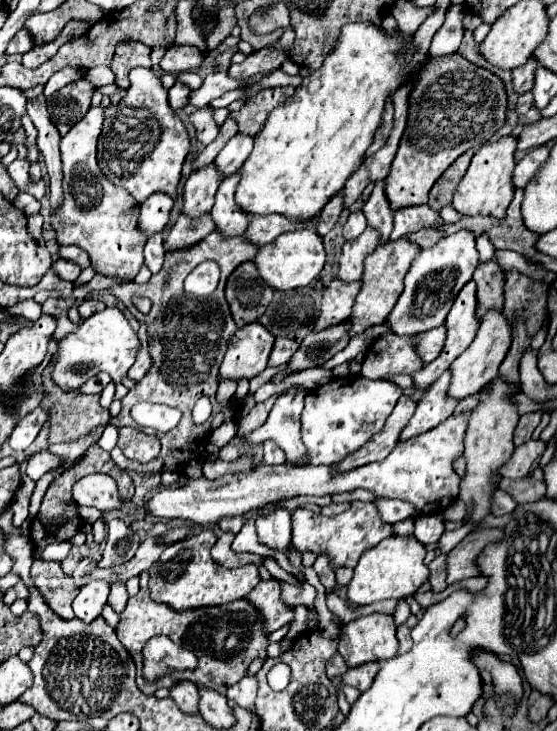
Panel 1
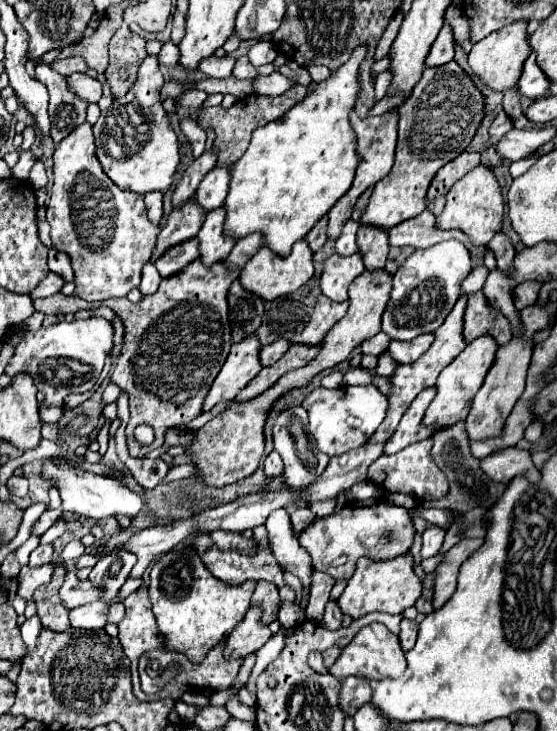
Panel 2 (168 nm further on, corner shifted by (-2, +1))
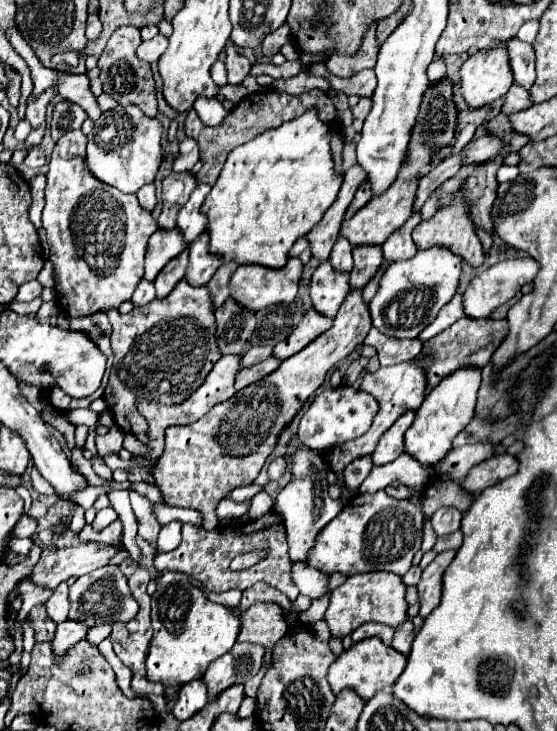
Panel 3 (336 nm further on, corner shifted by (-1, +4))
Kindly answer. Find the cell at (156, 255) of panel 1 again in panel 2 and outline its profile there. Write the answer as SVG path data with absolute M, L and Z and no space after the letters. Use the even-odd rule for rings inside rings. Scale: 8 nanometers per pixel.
M146 263L144 269L142 269L142 283L138 287L140 293L142 295L152 295L152 293L156 293L158 285L160 285L160 275L158 275L156 267L152 263Z

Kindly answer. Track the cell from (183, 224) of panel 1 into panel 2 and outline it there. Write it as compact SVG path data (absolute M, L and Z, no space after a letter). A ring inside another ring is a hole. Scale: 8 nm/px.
M190 239L186 243L180 243L180 245L168 249L160 257L160 261L156 261L154 265L156 265L160 277L162 279L168 279L168 277L180 273L188 263L192 263L196 259L198 259L198 241L196 239Z

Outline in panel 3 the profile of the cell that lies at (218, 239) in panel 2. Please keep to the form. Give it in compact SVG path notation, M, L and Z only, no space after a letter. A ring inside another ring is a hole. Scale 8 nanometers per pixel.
M201 232L189 246L189 266L185 278L193 286L207 284L219 266L221 266L219 254L209 252L209 234Z

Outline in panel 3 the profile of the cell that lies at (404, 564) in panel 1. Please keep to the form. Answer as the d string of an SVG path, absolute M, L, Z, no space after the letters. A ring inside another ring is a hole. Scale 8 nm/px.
M363 572L351 574L339 588L331 592L329 608L325 612L325 620L333 636L351 634L357 626L365 622L383 622L393 628L407 620L407 600L405 600L407 586L403 584L401 576L391 572Z

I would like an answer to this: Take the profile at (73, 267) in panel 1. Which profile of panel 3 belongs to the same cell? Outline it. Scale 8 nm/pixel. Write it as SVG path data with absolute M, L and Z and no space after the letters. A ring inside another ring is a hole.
M29 280L29 282L19 286L19 294L15 296L14 300L17 302L31 302L33 298L41 296L41 292L43 292L43 286L37 280Z

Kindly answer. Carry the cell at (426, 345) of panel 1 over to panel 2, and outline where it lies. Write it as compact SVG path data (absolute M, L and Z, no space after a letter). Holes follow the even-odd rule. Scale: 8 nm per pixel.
M420 335L416 339L412 339L412 341L390 341L388 353L400 365L412 363L432 345L432 341L434 341L432 335Z

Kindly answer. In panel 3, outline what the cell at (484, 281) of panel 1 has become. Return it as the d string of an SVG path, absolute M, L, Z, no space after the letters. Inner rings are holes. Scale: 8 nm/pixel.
M469 316L459 318L447 330L443 330L441 334L437 334L429 342L425 342L423 354L433 354L435 356L435 362L427 372L427 376L429 376L429 388L427 390L437 386L441 378L445 378L447 374L451 374L453 370L457 370L461 366L483 368L491 360L491 354L497 350L497 346L503 342L505 336L507 336L507 328L503 328L503 320L469 318Z

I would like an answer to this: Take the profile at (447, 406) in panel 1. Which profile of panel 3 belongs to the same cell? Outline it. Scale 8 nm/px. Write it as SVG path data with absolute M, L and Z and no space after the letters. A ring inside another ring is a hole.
M407 410L407 412L405 412L403 416L399 416L397 422L381 436L375 452L371 454L375 466L383 466L383 464L387 464L387 462L393 462L393 460L405 450L403 436L405 436L405 430L411 426L413 418L415 418L415 410Z

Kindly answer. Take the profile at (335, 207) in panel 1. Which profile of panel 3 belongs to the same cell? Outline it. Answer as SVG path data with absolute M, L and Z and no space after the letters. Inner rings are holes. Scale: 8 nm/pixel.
M301 236L301 238L293 244L293 248L289 250L289 256L297 256L297 258L301 258L305 264L309 262L309 258L311 258L311 242L307 240L307 236Z

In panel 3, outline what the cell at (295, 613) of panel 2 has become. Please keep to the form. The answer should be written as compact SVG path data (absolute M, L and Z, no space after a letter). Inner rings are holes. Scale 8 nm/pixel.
M163 570L157 576L157 590L151 596L153 638L147 656L147 678L153 682L163 682L167 686L167 698L177 696L177 690L183 684L201 678L209 662L233 648L241 628L239 614L243 614L253 602L281 602L285 612L290 612L293 606L293 602L283 592L265 582L257 582L255 586L243 590L241 604L237 608L215 604L205 598L203 590L193 586L189 578L191 576L185 572Z

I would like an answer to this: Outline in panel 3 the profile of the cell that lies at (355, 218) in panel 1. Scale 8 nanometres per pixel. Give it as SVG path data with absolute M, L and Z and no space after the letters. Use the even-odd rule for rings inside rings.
M339 236L339 238L337 238L329 260L331 260L331 264L335 266L335 270L339 270L339 272L349 272L349 270L351 270L351 266L353 266L351 242L349 242L345 236Z

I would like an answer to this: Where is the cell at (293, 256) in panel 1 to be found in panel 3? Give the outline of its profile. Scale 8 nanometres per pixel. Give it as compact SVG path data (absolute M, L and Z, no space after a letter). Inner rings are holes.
M289 258L287 264L283 268L267 268L267 266L259 266L259 264L243 264L235 270L233 278L231 278L231 296L245 306L247 310L263 310L271 304L281 304L281 302L291 302L297 296L297 286L299 286L299 278L303 272L303 262L299 262L299 258Z

